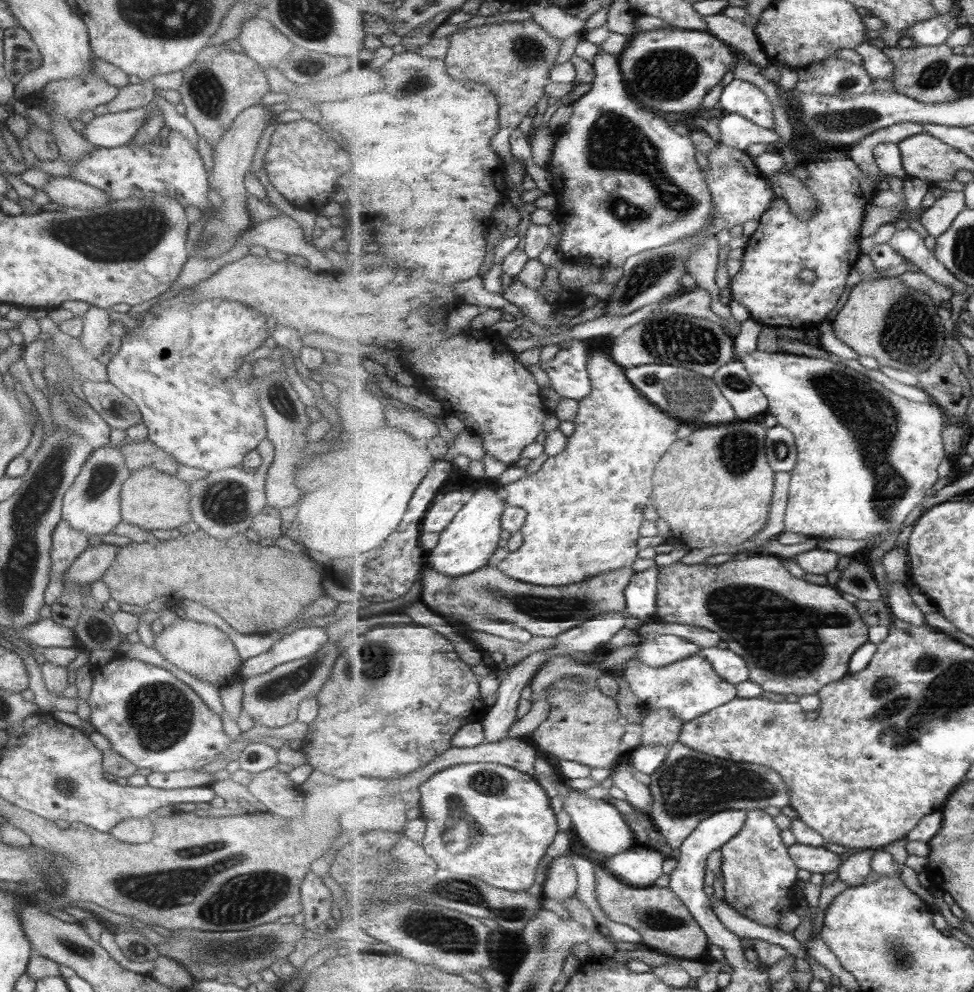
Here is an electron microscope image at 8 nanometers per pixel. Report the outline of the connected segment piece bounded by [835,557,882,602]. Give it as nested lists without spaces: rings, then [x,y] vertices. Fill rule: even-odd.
[[[852,557],[850,565],[845,569],[839,578],[835,588],[841,593],[853,595],[858,600],[869,600],[875,602],[882,600],[881,588],[867,563],[860,562]]]

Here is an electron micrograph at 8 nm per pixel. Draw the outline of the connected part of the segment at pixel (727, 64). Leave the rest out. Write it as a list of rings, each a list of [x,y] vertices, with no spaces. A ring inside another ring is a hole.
[[[662,27],[652,31],[641,31],[629,39],[621,53],[621,68],[631,94],[644,106],[663,112],[685,112],[691,108],[699,108],[705,96],[712,88],[721,84],[727,72],[734,69],[736,63],[735,47],[707,31],[691,29],[675,29]]]

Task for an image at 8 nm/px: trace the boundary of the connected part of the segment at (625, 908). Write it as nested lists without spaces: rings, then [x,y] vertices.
[[[587,853],[587,857],[593,861],[596,872],[596,897],[599,906],[603,912],[613,922],[619,924],[626,924],[635,930],[638,930],[644,938],[643,944],[654,952],[671,955],[673,957],[681,957],[689,960],[705,960],[705,954],[709,950],[710,937],[703,930],[702,925],[695,920],[690,908],[673,892],[669,886],[659,887],[652,886],[647,888],[635,887],[633,885],[627,886],[619,877],[616,877],[612,872],[609,872],[601,862],[595,864],[595,860],[599,859],[597,856]]]

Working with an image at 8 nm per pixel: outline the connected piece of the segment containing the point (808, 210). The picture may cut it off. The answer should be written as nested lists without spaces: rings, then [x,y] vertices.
[[[775,171],[771,175],[772,186],[776,198],[784,200],[789,204],[791,212],[801,221],[809,221],[817,209],[820,208],[820,202],[814,197],[806,180],[797,178],[789,172]]]

